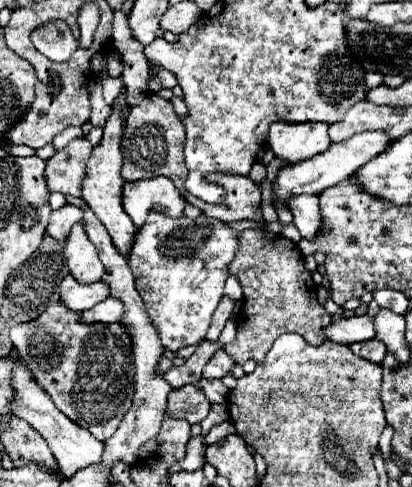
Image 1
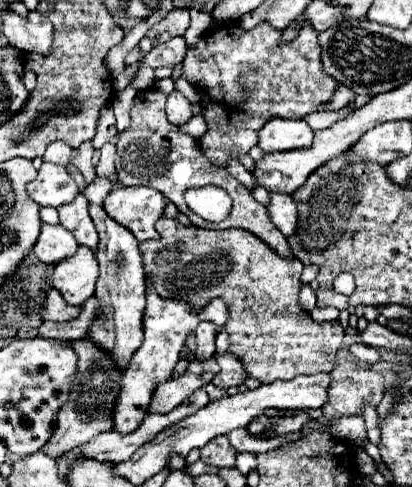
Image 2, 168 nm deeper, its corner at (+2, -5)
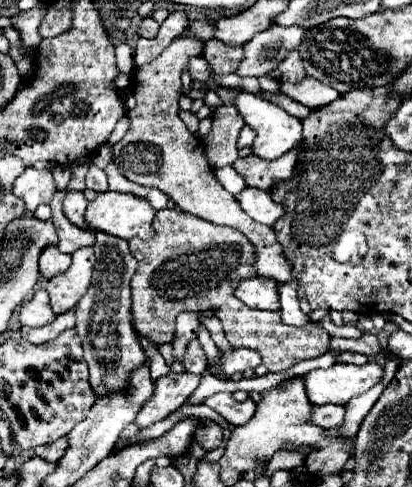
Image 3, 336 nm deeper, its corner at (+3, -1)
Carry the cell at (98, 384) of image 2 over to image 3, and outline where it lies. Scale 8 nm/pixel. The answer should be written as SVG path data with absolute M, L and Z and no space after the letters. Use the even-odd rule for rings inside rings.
M59 438L51 444L45 444L43 448L35 448L35 454L47 462L57 462L65 450L67 450L67 438Z

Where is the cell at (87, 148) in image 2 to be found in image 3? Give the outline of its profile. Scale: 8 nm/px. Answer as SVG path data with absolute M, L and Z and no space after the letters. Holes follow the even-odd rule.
M90 164L89 171L85 176L85 186L91 188L91 190L95 190L95 192L105 192L105 190L109 190L105 172L94 164Z

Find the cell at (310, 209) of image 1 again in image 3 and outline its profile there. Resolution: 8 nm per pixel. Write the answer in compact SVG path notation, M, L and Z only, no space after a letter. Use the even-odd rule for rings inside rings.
M243 188L235 196L235 200L239 202L241 210L259 224L273 226L275 220L279 220L279 216L283 216L283 206L275 204L271 200L269 192L259 192L257 188Z

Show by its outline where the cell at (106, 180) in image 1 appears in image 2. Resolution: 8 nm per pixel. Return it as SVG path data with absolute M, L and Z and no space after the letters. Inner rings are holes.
M96 178L94 182L86 184L84 198L90 204L90 216L96 224L96 230L100 234L100 244L96 252L96 260L100 262L100 278L96 282L96 298L100 300L100 312L96 316L96 322L90 326L88 338L96 340L96 344L108 348L116 356L116 364L120 368L126 368L132 354L140 346L142 340L142 312L144 312L144 264L142 264L142 252L138 248L136 236L128 232L128 228L120 226L116 220L106 216L104 210L104 198L114 188L114 182L108 178Z

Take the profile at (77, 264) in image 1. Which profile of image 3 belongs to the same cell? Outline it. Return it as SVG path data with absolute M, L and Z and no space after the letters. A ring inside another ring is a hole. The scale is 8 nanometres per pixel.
M79 248L73 254L73 262L69 270L49 280L45 290L51 298L51 310L55 314L63 314L75 308L75 304L83 298L91 282L93 264L95 264L93 248Z

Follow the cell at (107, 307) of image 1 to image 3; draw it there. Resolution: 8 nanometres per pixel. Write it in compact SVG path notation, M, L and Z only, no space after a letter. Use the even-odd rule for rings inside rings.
M75 310L55 316L49 324L45 324L41 328L27 328L27 326L23 326L21 328L21 336L25 340L29 340L31 344L47 344L47 342L55 340L63 330L73 328L73 326L75 326Z

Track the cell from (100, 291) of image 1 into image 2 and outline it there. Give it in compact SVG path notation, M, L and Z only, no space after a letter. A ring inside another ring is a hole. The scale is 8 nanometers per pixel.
M52 288L46 296L46 304L44 304L44 310L42 310L42 318L44 320L52 320L52 322L68 322L68 320L74 320L78 314L80 314L82 306L72 306L68 304L60 292L56 288Z

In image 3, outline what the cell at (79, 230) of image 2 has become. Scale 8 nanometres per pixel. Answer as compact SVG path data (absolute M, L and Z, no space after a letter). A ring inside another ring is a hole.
M71 190L71 192L65 194L63 214L65 214L65 218L67 218L71 224L75 224L75 226L79 226L79 228L83 228L83 230L85 230L85 218L83 218L83 216L85 216L85 208L87 208L87 200L85 200L83 192Z

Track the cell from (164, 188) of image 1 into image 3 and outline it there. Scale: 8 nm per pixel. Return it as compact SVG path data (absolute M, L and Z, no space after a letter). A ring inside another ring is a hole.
M103 192L95 202L89 202L85 212L87 230L105 232L129 240L133 236L149 240L153 236L151 222L155 210L143 198L121 192Z

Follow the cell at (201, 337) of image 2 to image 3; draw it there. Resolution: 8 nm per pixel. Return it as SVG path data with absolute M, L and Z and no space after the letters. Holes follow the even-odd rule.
M199 340L189 342L181 364L183 364L185 372L189 372L189 374L203 374L207 370L207 358L205 358L205 354L201 350Z

